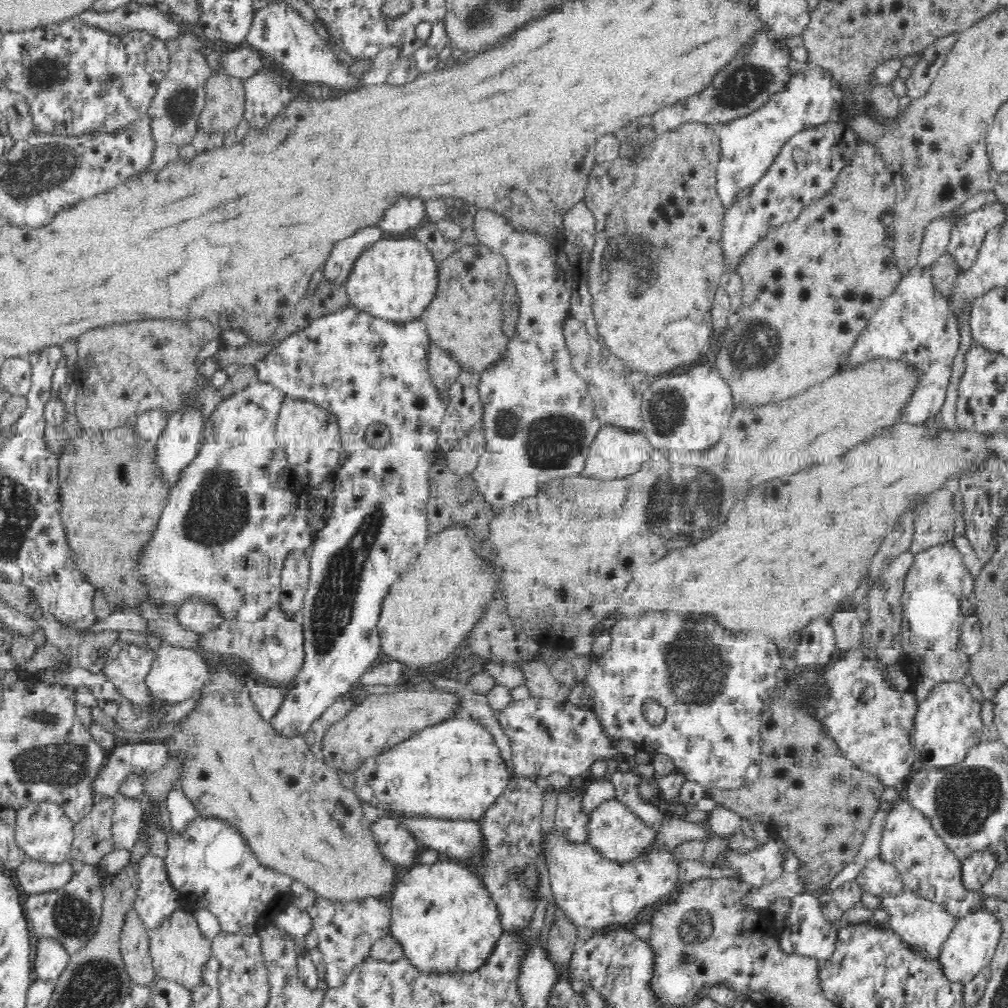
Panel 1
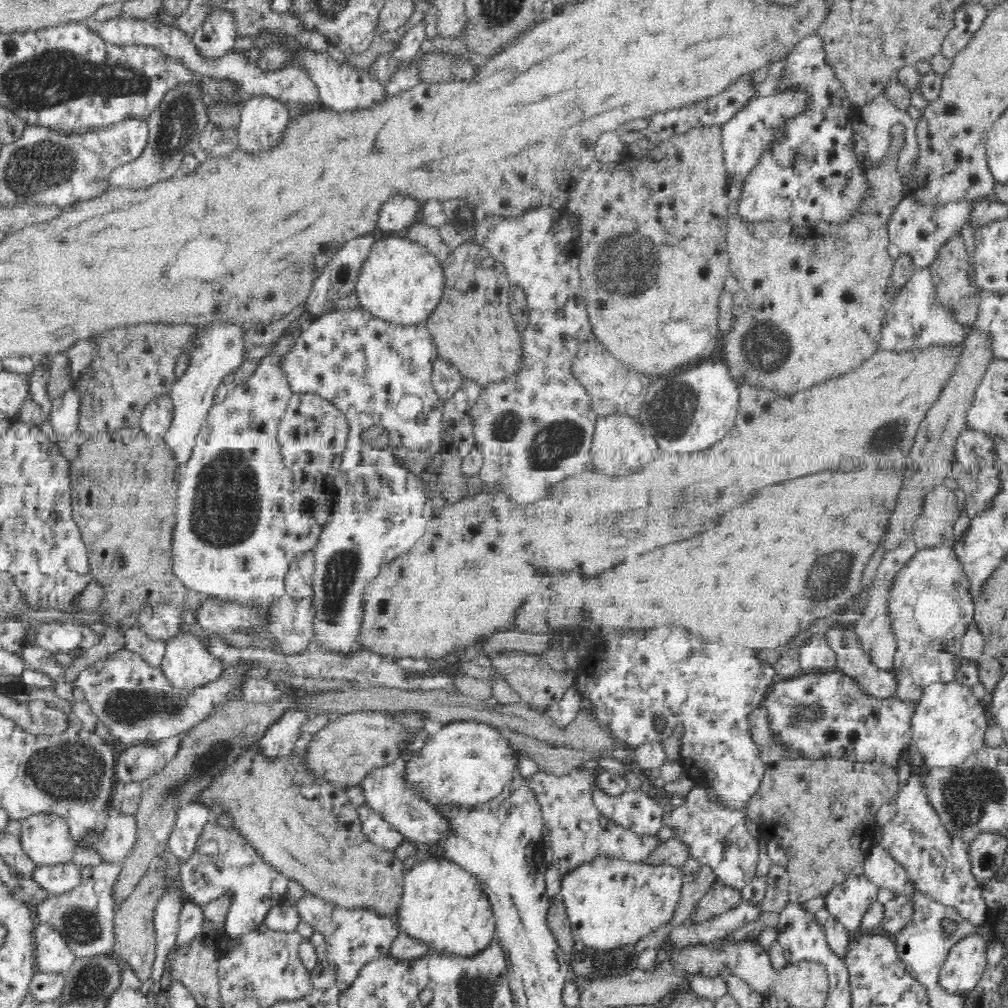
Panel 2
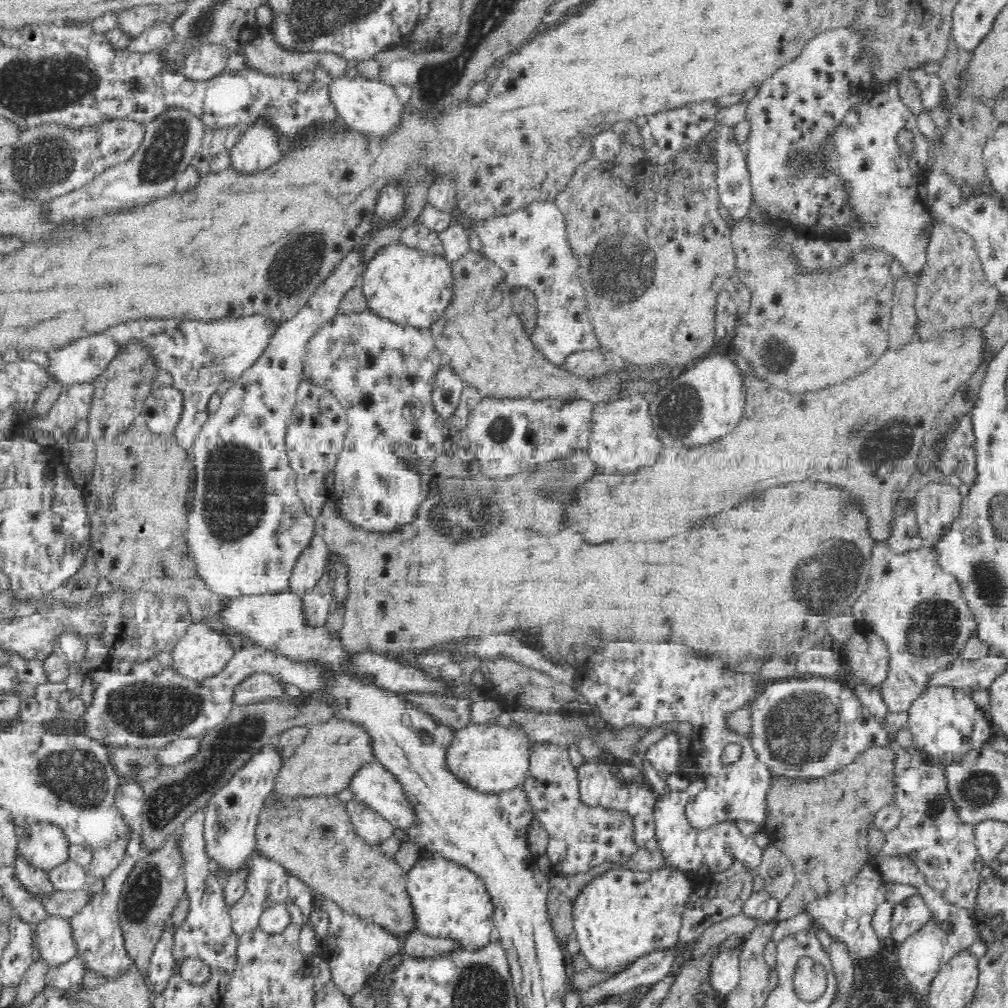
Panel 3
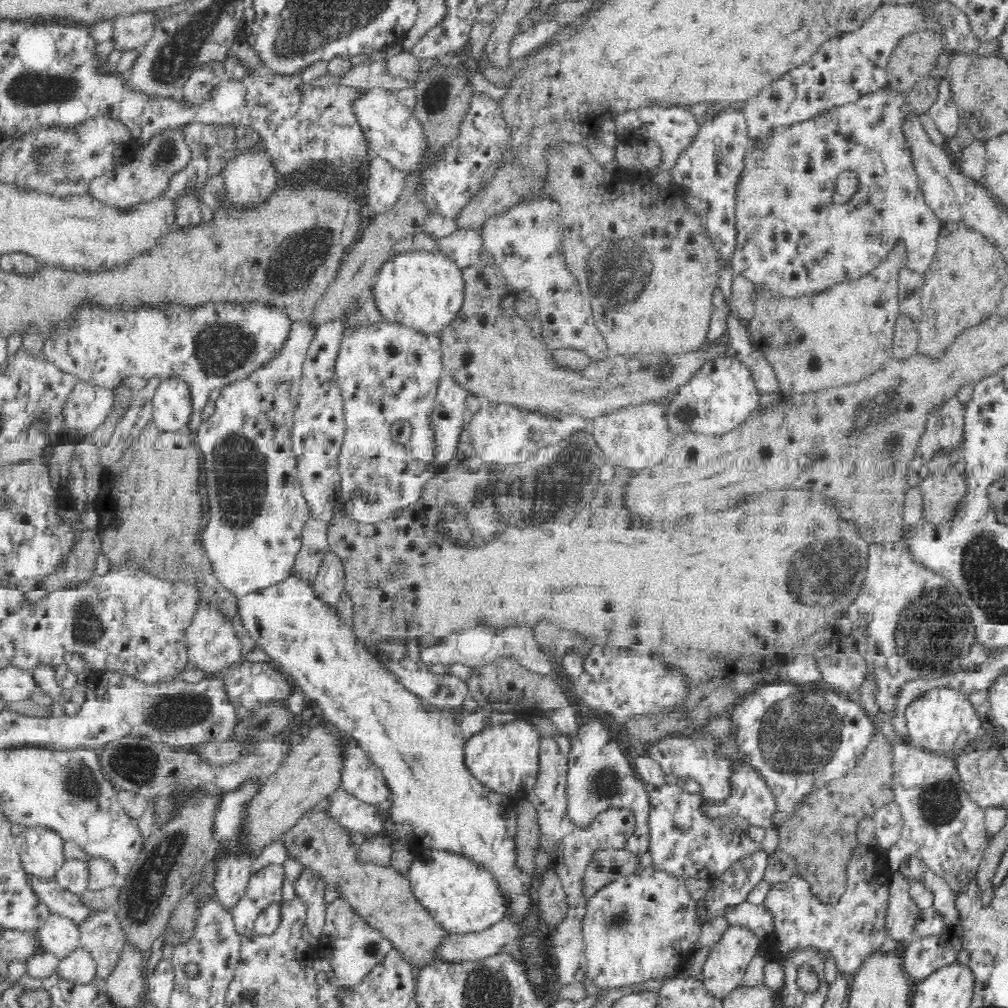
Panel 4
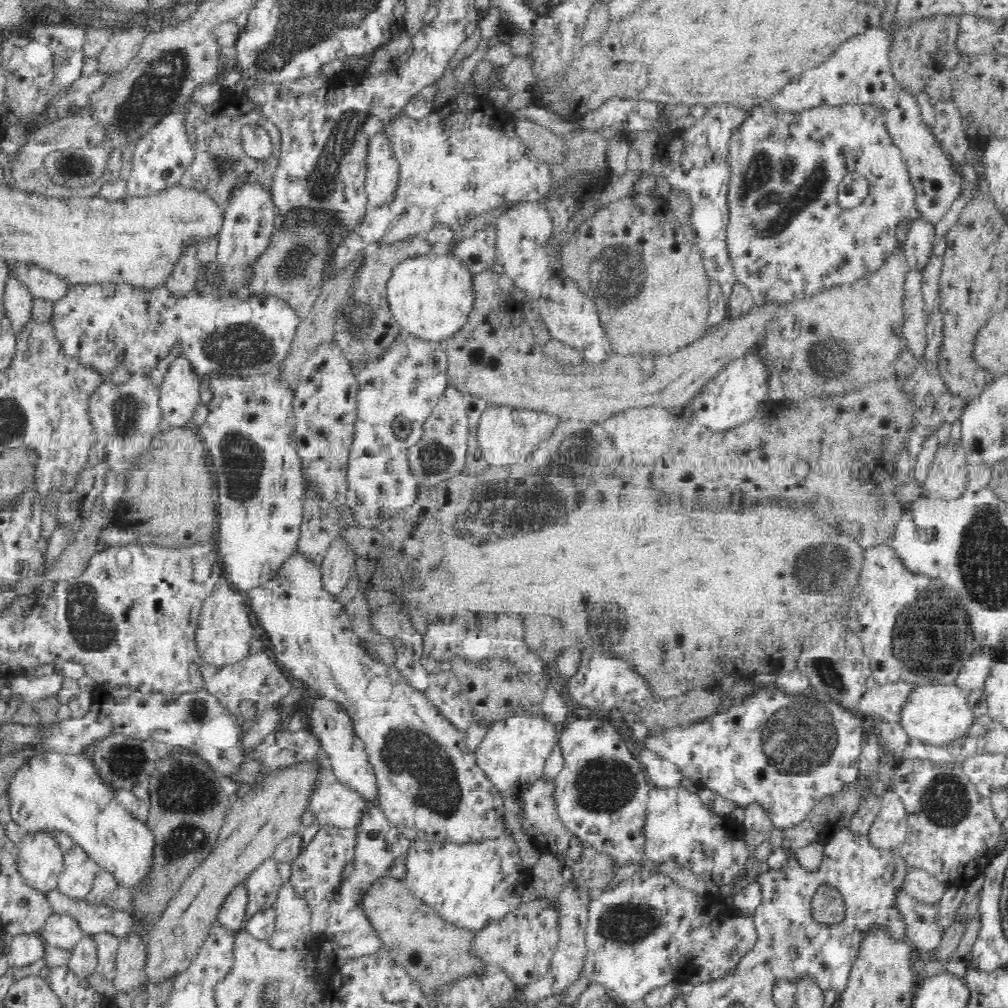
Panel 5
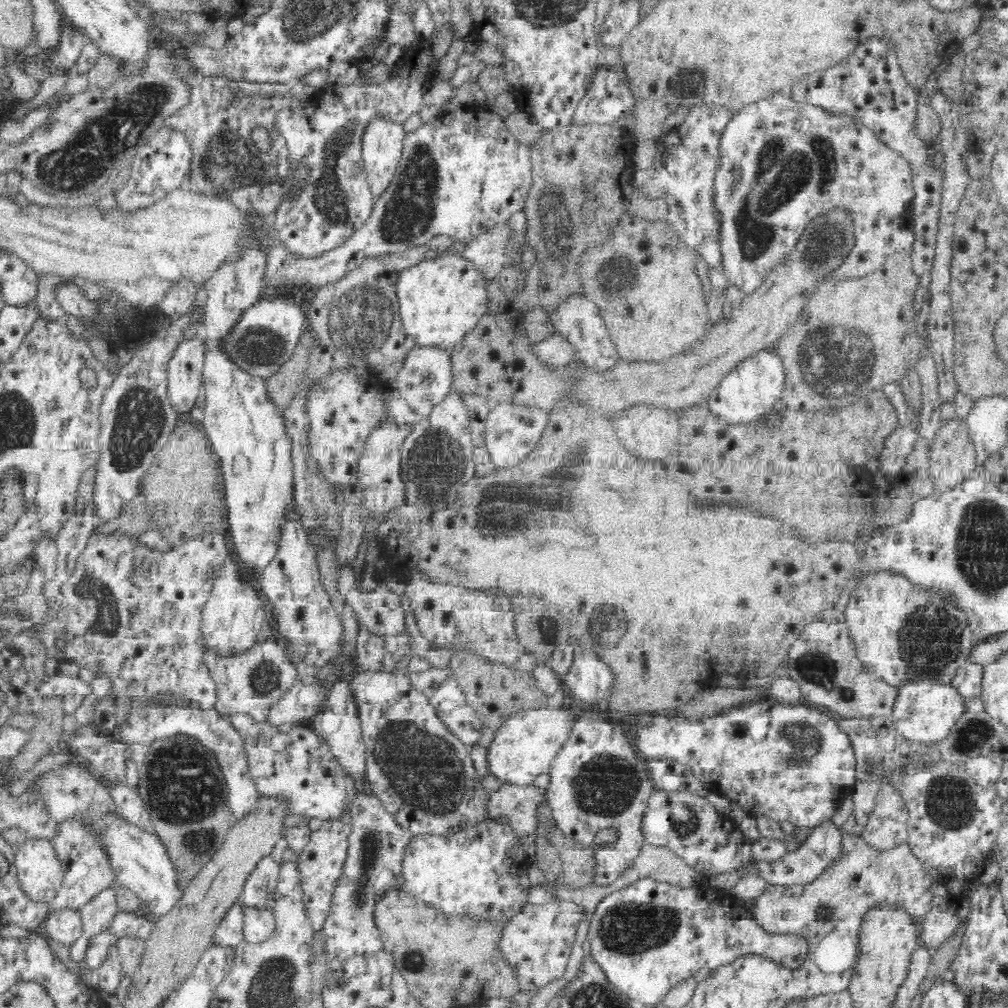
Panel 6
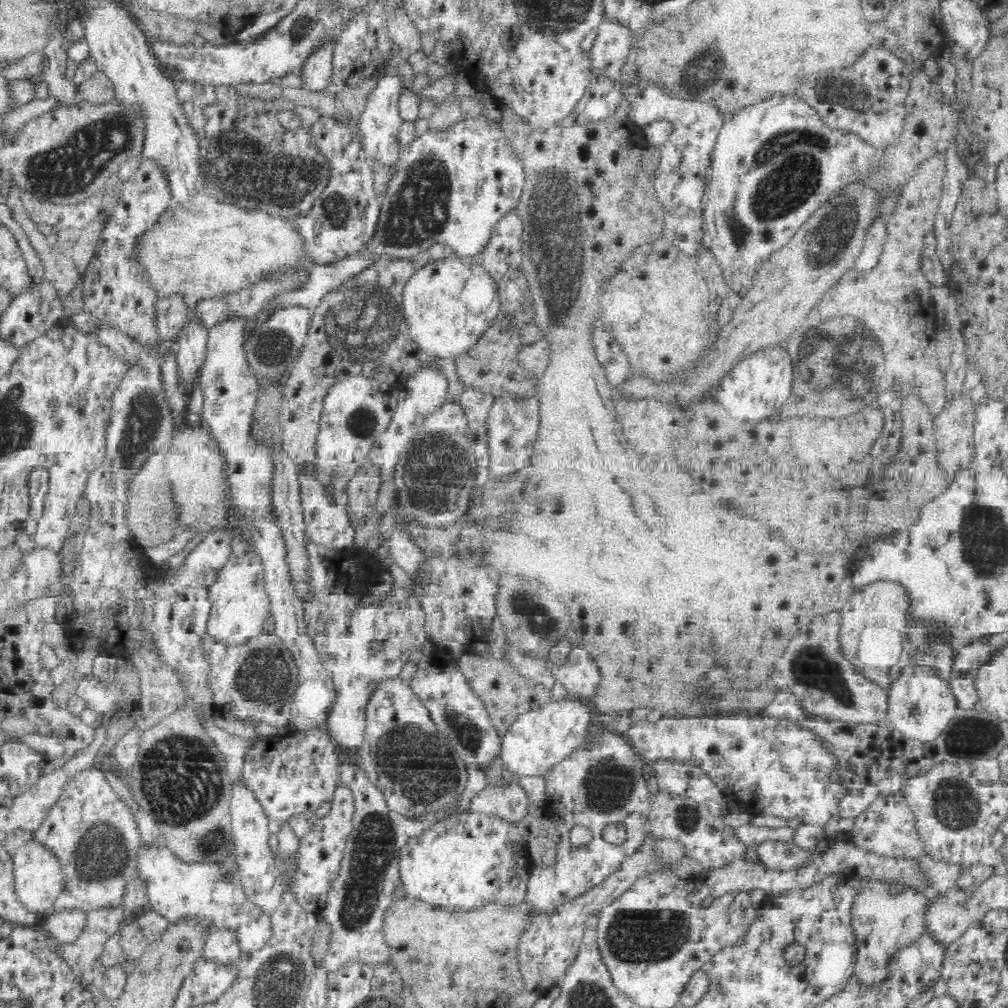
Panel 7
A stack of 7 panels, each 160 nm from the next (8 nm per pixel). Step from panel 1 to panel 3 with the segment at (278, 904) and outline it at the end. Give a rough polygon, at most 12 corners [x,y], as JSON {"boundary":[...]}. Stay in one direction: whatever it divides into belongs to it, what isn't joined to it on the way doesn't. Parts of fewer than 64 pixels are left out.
{"boundary":[[250,856],[246,892],[230,907],[234,932],[259,927],[262,913],[288,897],[289,872]]}

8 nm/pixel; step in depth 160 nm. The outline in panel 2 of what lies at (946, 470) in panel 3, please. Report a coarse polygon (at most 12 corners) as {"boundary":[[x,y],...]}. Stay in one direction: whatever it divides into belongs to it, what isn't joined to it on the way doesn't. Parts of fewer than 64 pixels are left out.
{"boundary":[[965,427],[949,476],[972,518],[998,493],[993,443]]}

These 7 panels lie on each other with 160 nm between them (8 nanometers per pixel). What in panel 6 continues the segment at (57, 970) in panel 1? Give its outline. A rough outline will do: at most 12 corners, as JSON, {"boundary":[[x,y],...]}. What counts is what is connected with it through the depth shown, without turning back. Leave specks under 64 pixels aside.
{"boundary":[[51,910],[41,932],[69,947],[83,931],[79,910]]}

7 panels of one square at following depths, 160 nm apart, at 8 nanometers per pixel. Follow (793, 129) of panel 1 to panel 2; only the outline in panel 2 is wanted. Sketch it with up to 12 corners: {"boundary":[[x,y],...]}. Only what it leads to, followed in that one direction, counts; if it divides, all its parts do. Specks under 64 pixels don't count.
{"boundary":[[805,95],[752,97],[721,125],[727,178],[744,182]]}

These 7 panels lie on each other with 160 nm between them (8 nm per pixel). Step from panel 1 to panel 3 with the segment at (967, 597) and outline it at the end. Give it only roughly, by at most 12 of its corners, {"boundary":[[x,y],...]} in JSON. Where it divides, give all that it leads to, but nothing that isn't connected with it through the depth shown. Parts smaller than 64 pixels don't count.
{"boundary":[[875,541],[851,613],[906,713],[977,626],[931,545]]}

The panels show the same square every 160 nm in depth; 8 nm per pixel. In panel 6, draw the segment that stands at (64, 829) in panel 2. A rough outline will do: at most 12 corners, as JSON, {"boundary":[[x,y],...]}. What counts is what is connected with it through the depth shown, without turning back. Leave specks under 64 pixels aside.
{"boundary":[[49,838],[15,850],[20,890],[50,903],[65,872]]}

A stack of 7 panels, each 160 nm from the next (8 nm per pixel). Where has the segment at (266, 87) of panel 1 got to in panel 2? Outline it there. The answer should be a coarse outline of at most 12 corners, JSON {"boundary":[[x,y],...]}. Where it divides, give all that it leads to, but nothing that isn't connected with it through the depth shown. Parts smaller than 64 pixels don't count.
{"boundary":[[251,96],[240,109],[239,150],[280,144],[292,118],[287,105]]}

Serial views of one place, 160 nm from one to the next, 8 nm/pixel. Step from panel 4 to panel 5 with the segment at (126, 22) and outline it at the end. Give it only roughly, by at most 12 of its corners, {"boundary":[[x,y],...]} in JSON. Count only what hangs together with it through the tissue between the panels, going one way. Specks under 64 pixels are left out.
{"boundary":[[136,24],[110,35],[97,72],[117,74],[140,50],[148,31]]}

